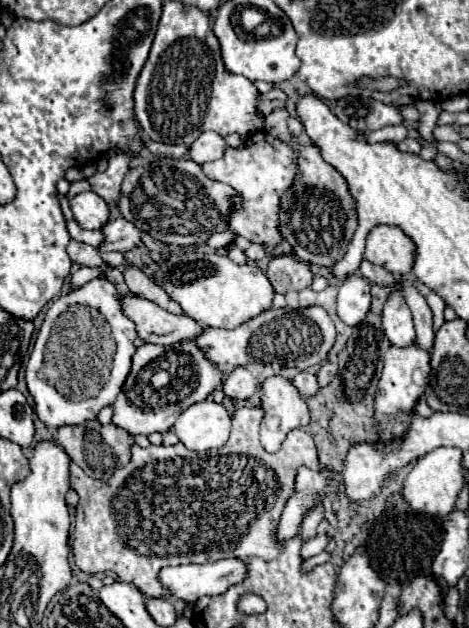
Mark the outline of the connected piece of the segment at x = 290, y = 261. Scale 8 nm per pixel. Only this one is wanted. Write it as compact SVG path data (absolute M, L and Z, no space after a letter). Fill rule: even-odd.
M277 255L271 259L267 267L267 279L275 287L277 293L287 291L301 291L311 285L313 273L311 267L297 257L291 255Z

